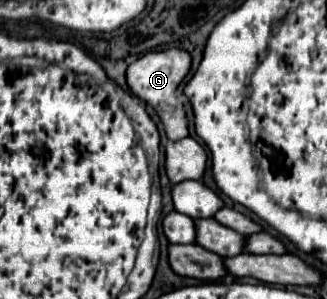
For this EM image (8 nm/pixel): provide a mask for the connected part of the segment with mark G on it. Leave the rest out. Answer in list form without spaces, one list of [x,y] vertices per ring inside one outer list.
[[[164,49],[164,51],[150,51],[150,53],[142,55],[126,71],[130,91],[136,97],[140,97],[146,105],[156,109],[156,113],[160,115],[160,119],[164,123],[164,129],[166,129],[166,135],[170,141],[178,141],[178,139],[184,139],[188,135],[188,115],[184,109],[184,103],[182,103],[180,83],[188,75],[190,67],[192,67],[192,55],[188,51]]]

